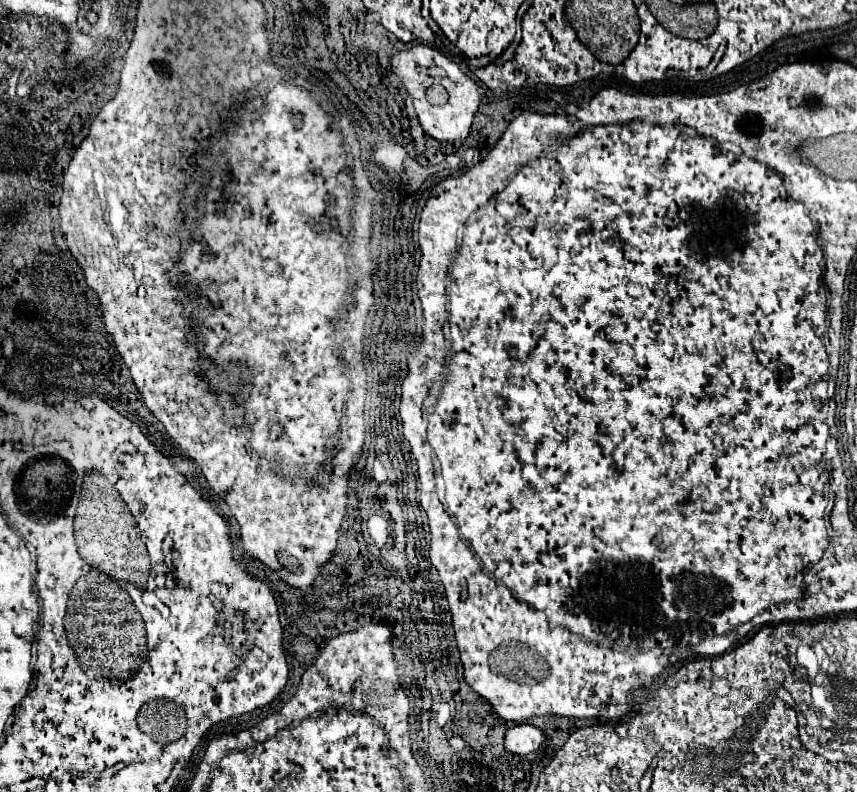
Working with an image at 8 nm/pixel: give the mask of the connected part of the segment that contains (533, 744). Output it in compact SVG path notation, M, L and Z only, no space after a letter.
M522 723L522 725L514 725L506 731L504 735L504 749L516 755L528 755L532 751L536 751L544 741L544 731L540 731L534 725Z

